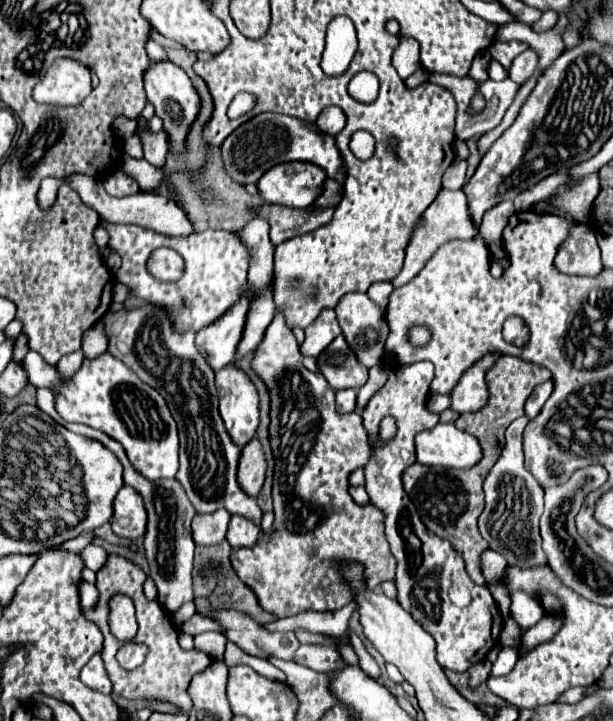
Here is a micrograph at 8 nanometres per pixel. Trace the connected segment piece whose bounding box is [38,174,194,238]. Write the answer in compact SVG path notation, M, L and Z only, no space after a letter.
M74 174L64 179L45 178L42 180L40 190L38 192L38 202L42 210L48 210L53 203L49 203L49 200L55 198L57 188L68 182L76 192L78 196L82 198L82 202L90 208L94 208L100 218L106 218L108 222L122 222L122 224L136 224L136 226L142 226L142 228L150 228L158 234L164 234L164 236L190 236L194 232L194 226L192 222L188 220L186 212L170 198L162 196L162 194L150 194L150 192L138 192L138 194L132 194L132 196L126 196L126 198L110 198L106 192L104 192L104 186L100 184L100 180L96 178L90 178L90 176L84 176L84 174Z

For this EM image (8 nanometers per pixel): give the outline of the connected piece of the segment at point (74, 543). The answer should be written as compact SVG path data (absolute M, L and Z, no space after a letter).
M86 534L86 536L78 536L78 538L74 538L74 540L68 540L68 542L64 542L64 544L60 544L58 548L62 548L64 552L80 552L82 548L86 548L86 544L90 544L90 540L92 540L92 534Z

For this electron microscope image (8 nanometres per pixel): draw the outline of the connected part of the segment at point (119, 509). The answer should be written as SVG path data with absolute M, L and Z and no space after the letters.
M124 486L114 498L114 514L110 524L114 534L122 538L142 538L142 534L146 532L146 510L140 494L136 494L134 488Z

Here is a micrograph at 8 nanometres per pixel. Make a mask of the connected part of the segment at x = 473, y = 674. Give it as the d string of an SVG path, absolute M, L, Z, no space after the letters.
M480 662L478 666L470 666L470 670L468 670L468 674L470 674L468 686L476 688L478 684L486 682L486 678L490 676L490 668L492 668L492 662Z

